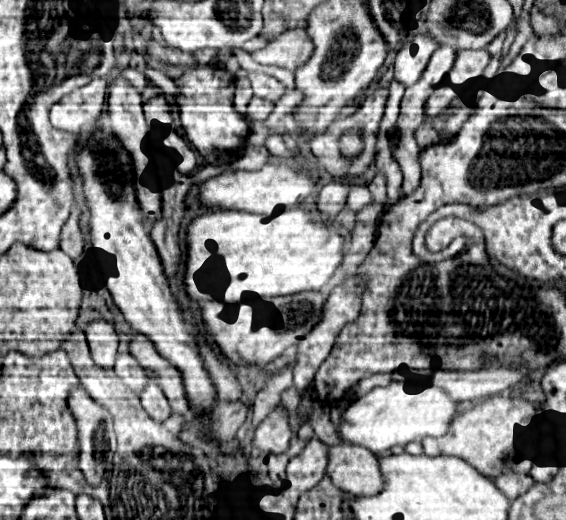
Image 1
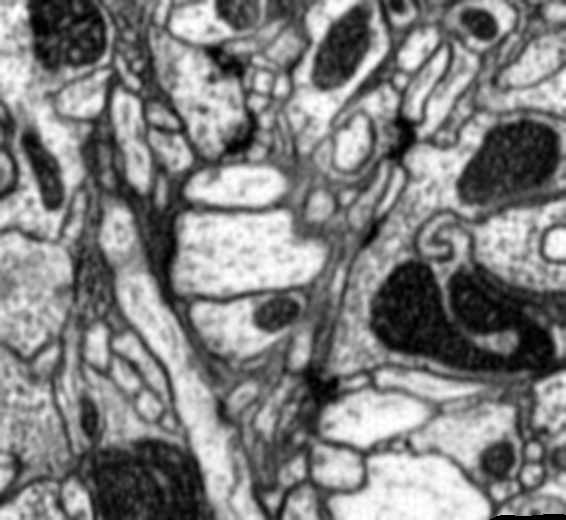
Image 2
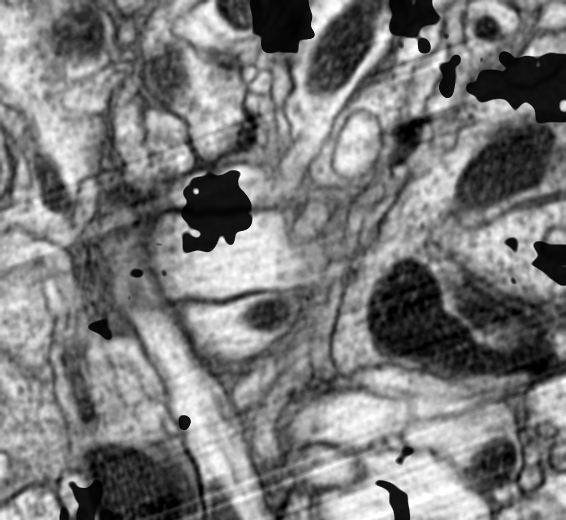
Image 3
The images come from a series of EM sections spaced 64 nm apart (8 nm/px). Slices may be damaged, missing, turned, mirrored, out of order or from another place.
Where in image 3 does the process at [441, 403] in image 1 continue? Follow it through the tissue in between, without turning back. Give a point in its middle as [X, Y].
[351, 420]

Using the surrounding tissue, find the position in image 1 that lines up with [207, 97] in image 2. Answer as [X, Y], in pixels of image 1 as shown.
[207, 103]

